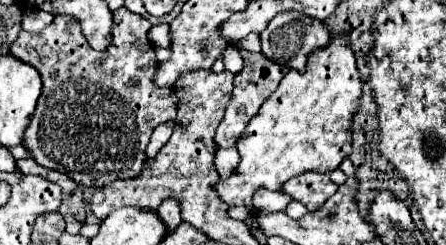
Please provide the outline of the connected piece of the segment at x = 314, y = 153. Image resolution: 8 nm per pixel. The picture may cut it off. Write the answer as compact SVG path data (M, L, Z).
M339 32L331 38L325 48L317 48L311 52L305 72L291 70L283 76L279 88L263 102L261 110L253 116L253 120L245 126L237 144L241 144L241 164L237 166L237 174L219 180L217 192L223 202L229 206L249 206L251 196L257 188L281 190L281 184L287 182L291 176L297 176L307 170L315 172L331 172L335 170L351 152L351 136L353 136L353 116L359 110L361 102L361 74L357 70L355 52L349 46L349 32Z

